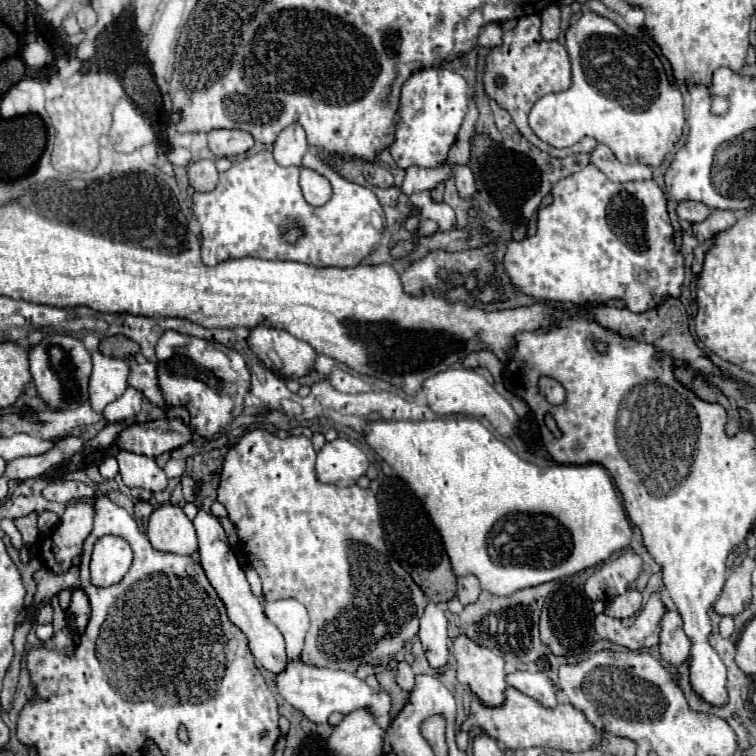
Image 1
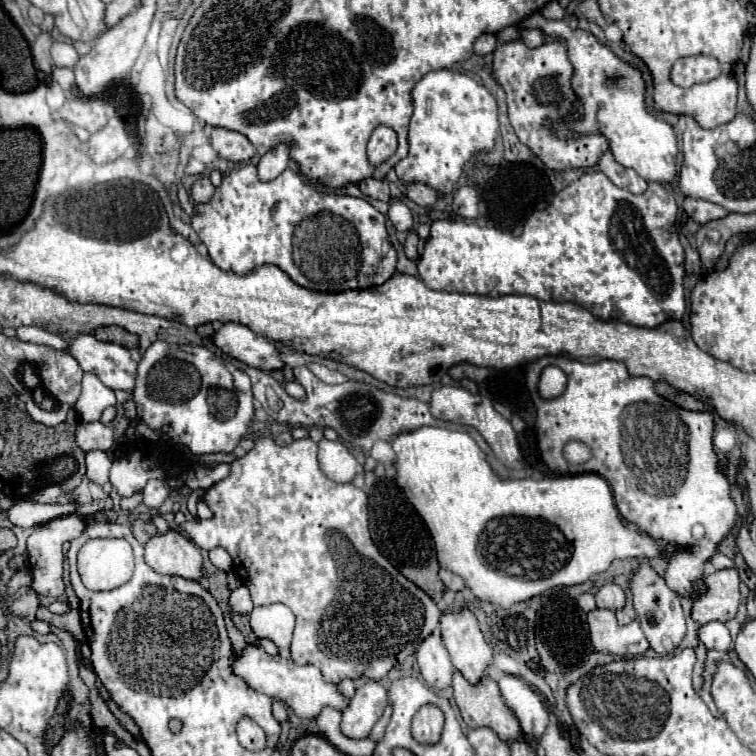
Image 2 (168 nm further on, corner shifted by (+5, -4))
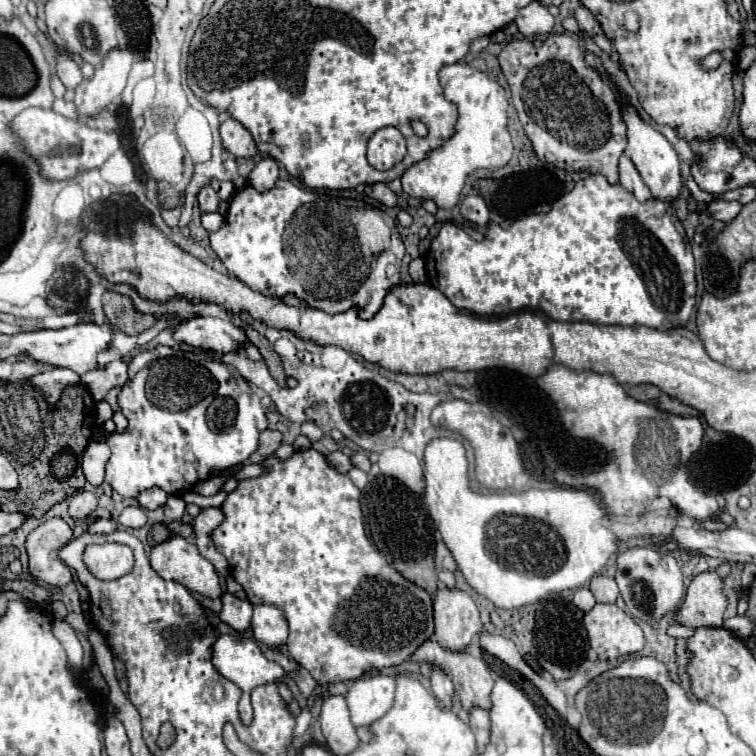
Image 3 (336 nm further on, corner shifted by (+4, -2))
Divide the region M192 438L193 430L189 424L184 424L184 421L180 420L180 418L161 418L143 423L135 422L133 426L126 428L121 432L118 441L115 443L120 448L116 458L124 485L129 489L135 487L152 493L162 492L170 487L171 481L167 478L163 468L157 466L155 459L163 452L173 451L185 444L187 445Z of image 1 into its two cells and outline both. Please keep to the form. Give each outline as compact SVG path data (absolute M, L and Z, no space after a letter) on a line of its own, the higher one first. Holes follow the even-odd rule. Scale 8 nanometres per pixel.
M180 418L135 422L122 431L115 443L120 449L156 459L163 452L179 449L191 442L193 430Z
M120 449L116 458L119 473L127 488L135 487L155 493L171 486L171 481L163 468L157 466L155 459L123 449Z

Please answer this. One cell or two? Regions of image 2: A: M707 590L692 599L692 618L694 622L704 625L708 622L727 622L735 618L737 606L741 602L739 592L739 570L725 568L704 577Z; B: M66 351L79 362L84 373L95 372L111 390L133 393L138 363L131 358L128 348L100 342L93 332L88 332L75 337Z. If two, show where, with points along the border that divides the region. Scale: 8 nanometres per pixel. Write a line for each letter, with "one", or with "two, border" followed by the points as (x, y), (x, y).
A: one
B: one

